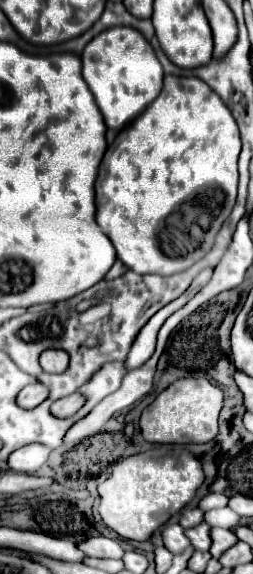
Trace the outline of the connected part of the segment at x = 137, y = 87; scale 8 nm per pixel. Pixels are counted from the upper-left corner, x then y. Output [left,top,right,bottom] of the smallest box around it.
[82,26,162,130]

